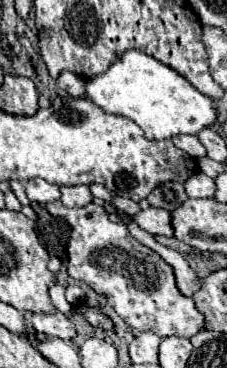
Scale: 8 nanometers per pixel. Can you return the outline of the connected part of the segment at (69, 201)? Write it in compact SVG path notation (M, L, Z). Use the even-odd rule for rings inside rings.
M74 185L74 187L60 187L62 191L62 203L66 207L84 207L92 201L92 193L86 185Z

